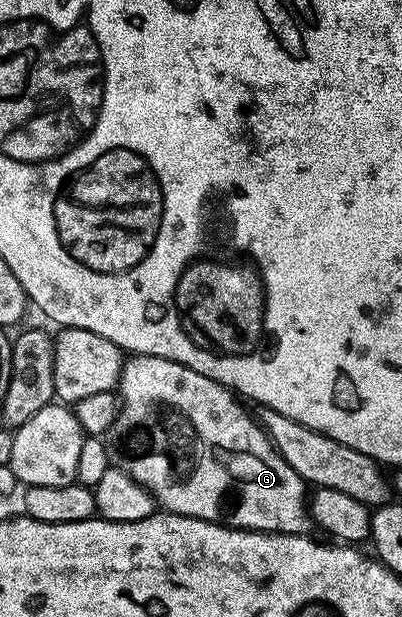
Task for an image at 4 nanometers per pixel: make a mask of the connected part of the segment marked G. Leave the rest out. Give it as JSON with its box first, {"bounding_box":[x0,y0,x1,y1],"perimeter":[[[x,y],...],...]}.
{"bounding_box":[111,354,311,535],"perimeter":[[[130,354],[124,360],[119,380],[119,410],[117,420],[111,428],[111,435],[117,438],[115,447],[115,463],[139,485],[146,487],[153,494],[156,506],[164,509],[170,515],[186,515],[203,521],[221,523],[224,527],[238,527],[244,531],[274,531],[280,535],[303,535],[311,527],[311,516],[307,502],[307,484],[305,480],[287,465],[287,461],[275,449],[269,435],[262,429],[256,418],[249,416],[246,404],[234,392],[222,383],[211,381],[211,377],[203,377],[203,373],[195,373],[195,369],[187,369],[187,365],[179,365],[170,359],[155,357],[154,355]]]}

